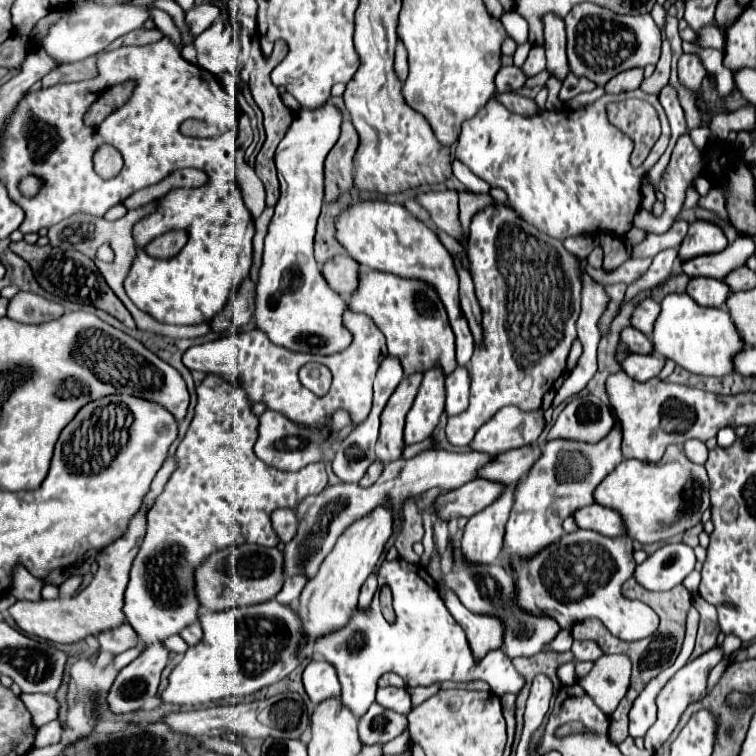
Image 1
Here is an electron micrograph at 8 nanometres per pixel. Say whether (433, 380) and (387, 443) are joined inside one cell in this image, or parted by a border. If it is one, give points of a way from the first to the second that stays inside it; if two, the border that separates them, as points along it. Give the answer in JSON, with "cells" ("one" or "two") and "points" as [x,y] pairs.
{"cells":"two","points":[[407,445],[403,439],[403,427],[405,427],[406,416],[416,399],[423,375]]}

